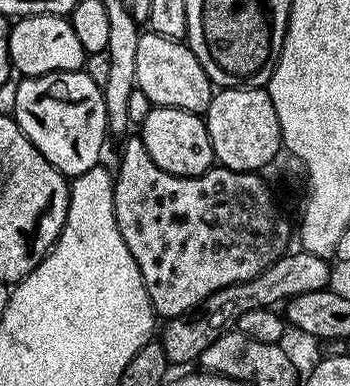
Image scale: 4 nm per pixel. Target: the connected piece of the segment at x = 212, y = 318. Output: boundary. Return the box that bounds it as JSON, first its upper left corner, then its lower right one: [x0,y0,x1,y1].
[160,250,332,365]

